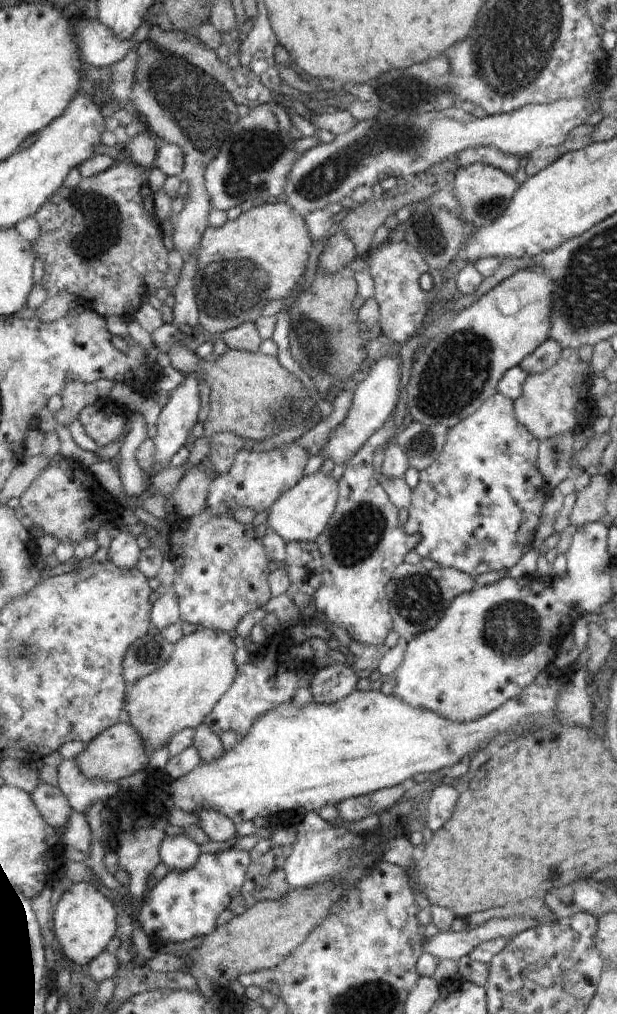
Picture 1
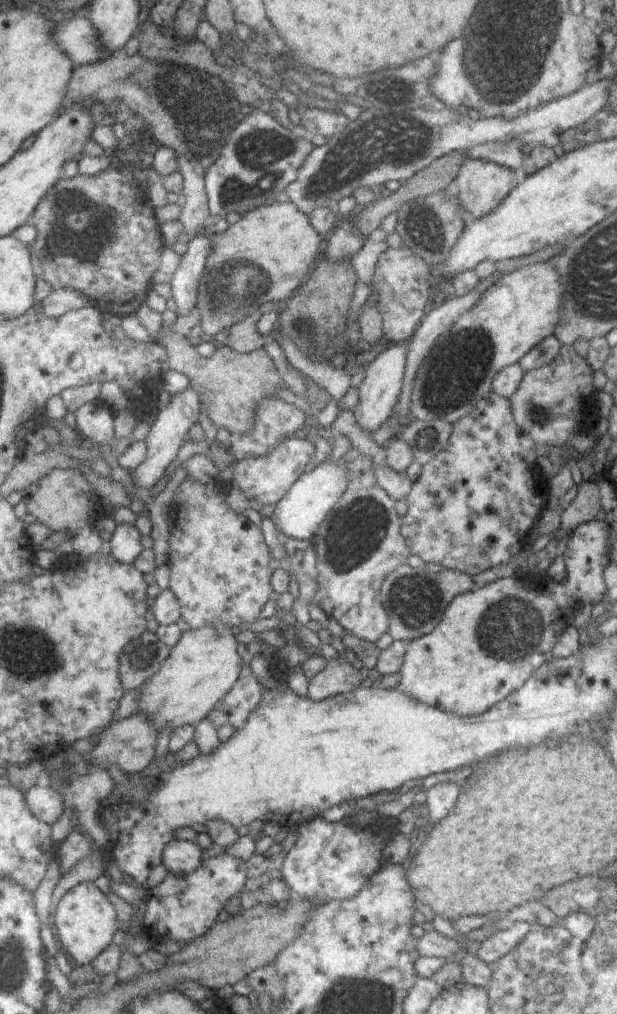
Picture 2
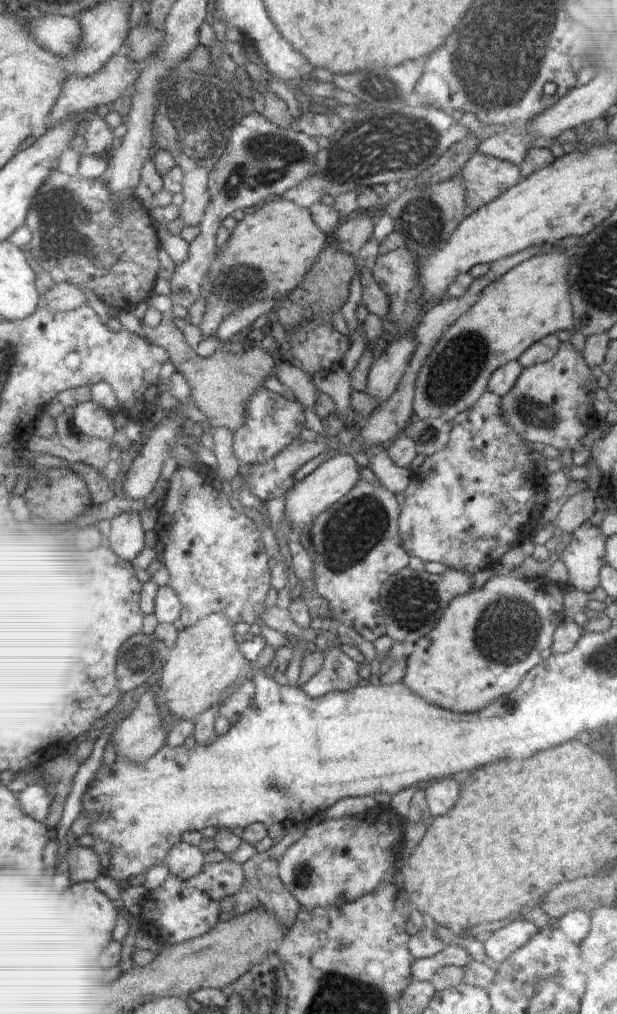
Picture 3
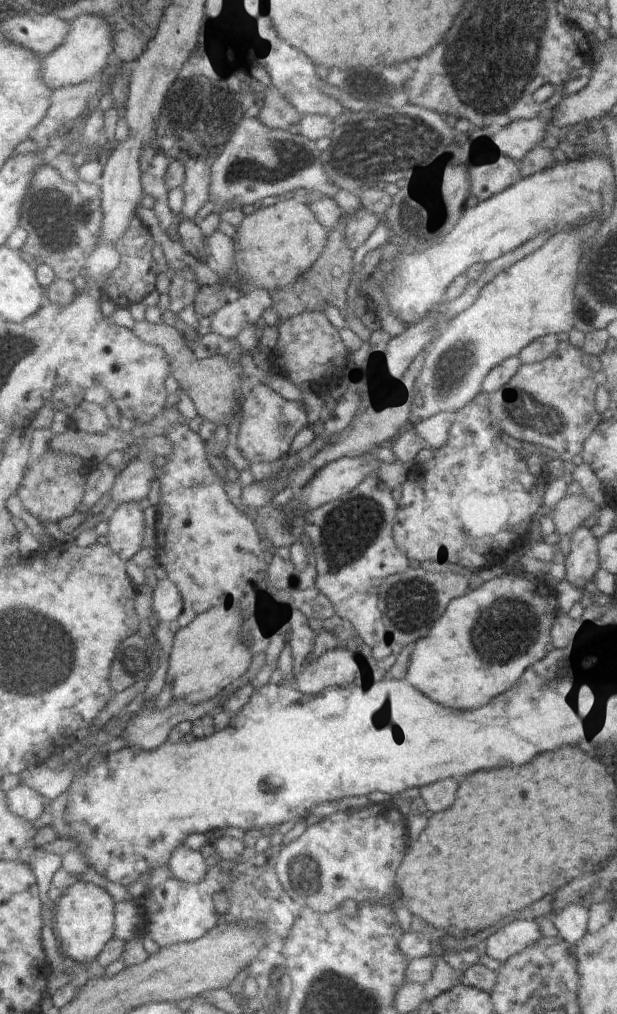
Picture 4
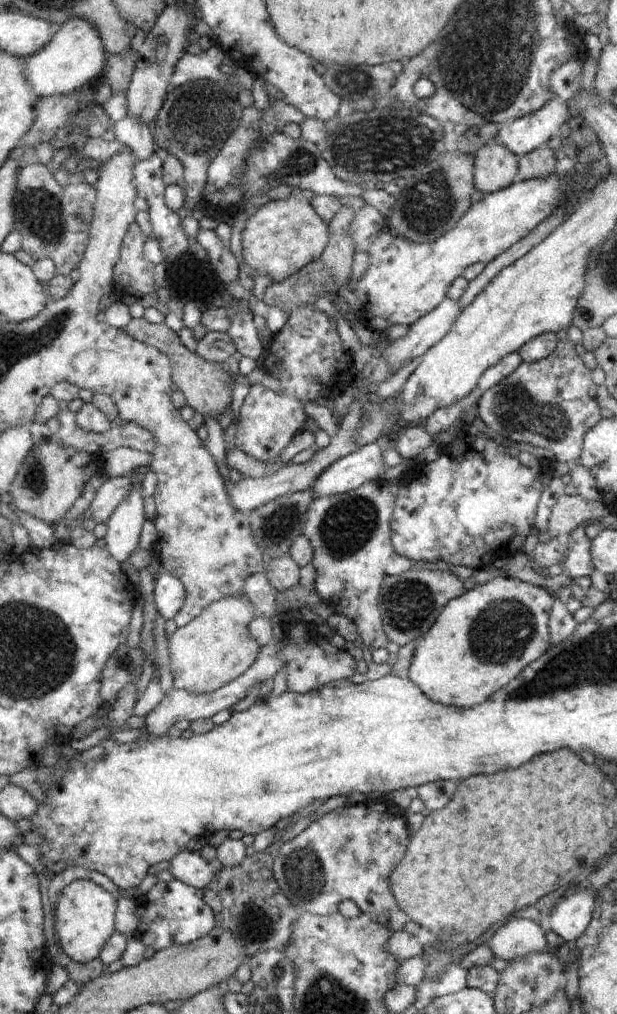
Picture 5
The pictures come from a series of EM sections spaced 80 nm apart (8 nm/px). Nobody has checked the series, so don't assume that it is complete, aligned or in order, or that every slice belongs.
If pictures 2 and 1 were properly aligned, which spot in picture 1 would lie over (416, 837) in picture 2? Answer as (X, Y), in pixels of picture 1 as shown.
(416, 837)

